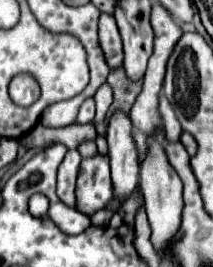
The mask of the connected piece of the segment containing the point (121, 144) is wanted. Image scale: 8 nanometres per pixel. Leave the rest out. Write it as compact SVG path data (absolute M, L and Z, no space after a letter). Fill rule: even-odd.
M116 113L108 123L108 157L114 183L112 199L124 203L138 185L138 153L132 139L132 123L126 113Z

